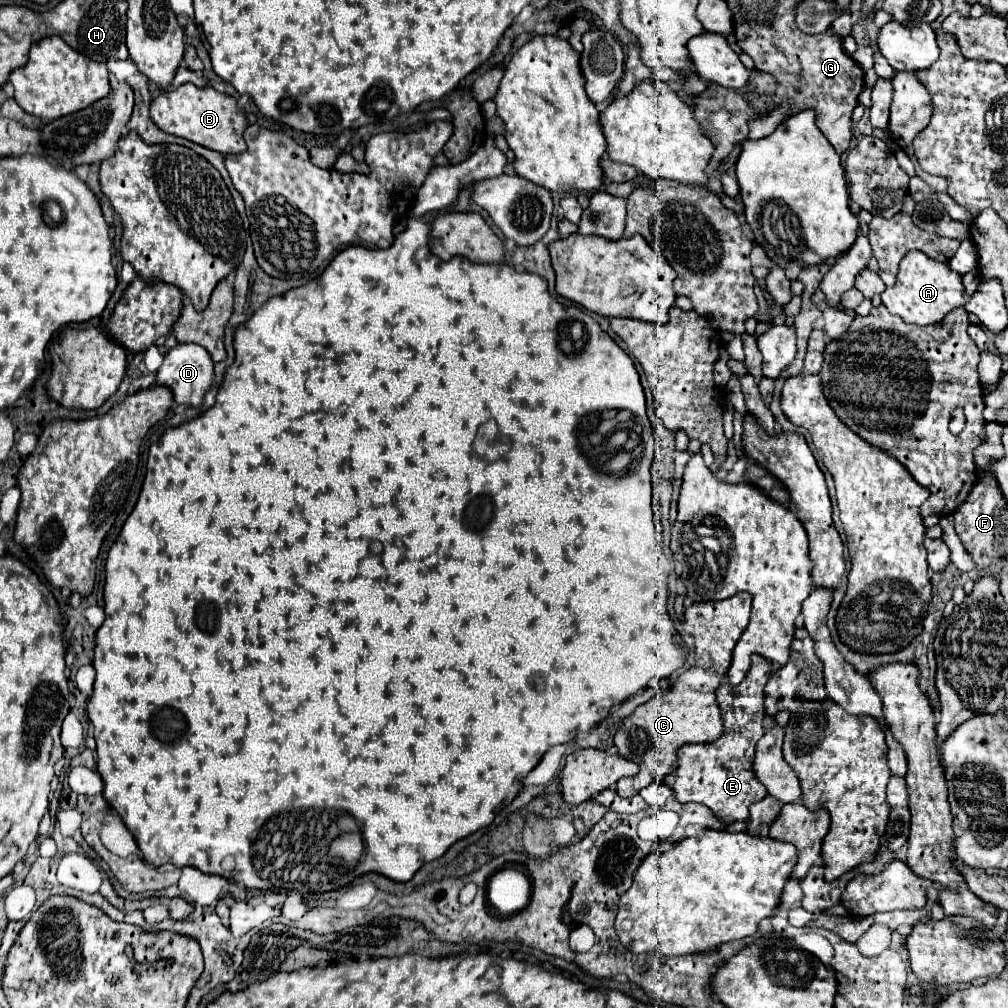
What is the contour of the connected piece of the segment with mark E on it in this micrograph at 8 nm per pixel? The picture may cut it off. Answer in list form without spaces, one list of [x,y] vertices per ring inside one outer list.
[[[752,655],[752,667],[740,685],[722,683],[716,691],[718,705],[722,709],[724,733],[720,739],[704,745],[684,745],[678,749],[678,769],[664,777],[664,783],[674,791],[674,797],[680,803],[702,803],[710,807],[722,821],[746,821],[748,807],[752,799],[764,795],[764,787],[758,783],[752,761],[756,743],[764,735],[764,687],[772,673],[772,663],[760,655]]]

